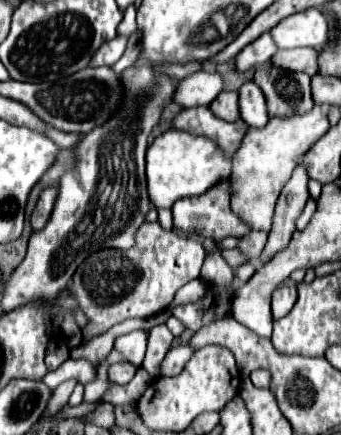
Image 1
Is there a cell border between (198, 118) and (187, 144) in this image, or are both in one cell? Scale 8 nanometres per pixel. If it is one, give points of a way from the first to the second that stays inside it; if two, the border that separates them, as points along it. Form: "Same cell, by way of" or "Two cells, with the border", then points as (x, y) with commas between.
Two cells, with the border (172, 128), (177, 131), (190, 133), (191, 135), (206, 137), (214, 141), (221, 148), (224, 156), (231, 157)

